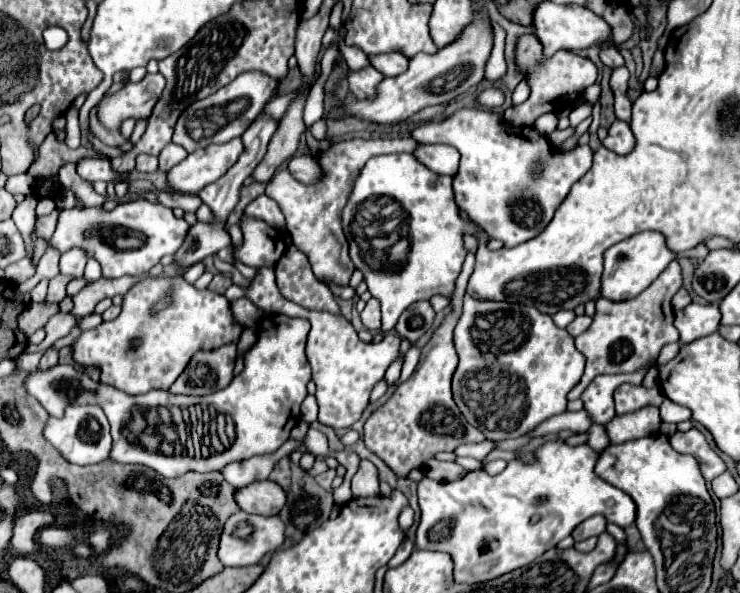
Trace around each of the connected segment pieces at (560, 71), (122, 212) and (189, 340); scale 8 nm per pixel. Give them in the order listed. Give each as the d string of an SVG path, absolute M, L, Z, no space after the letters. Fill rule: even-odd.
M536 34L518 36L514 60L516 60L518 72L528 80L528 86L530 86L528 99L520 106L512 106L504 112L504 120L508 120L510 124L516 124L516 126L534 126L538 116L542 116L546 112L558 112L560 108L574 104L582 96L582 92L590 84L596 82L596 74L598 74L596 66L588 58L578 56L570 50L558 50L550 58L544 58L542 42L538 40Z
M148 200L120 204L112 212L104 212L100 208L70 208L60 212L56 232L48 240L48 246L58 248L60 252L66 252L72 246L86 248L88 256L94 256L100 262L104 278L142 276L158 264L162 256L174 254L176 248L180 248L188 228L188 222L184 218L176 218L172 208L152 204Z
M146 278L124 294L122 312L116 320L102 322L94 330L86 330L74 342L74 356L82 366L98 366L102 370L102 384L128 394L144 394L150 390L168 390L196 350L212 350L226 342L234 342L238 340L240 330L242 328L232 320L230 304L224 296L208 290L196 290L184 278ZM168 290L172 292L172 306L142 322L142 344L136 350L130 350L126 342L130 340L130 302L156 302Z

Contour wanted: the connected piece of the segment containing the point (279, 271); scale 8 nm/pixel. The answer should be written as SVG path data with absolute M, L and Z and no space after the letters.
M296 246L286 248L274 272L278 290L286 300L292 300L304 308L320 308L336 314L340 312L330 288L312 274L306 254Z

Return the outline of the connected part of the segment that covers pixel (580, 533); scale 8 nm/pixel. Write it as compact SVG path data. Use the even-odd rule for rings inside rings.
M594 514L594 516L590 516L588 520L584 520L582 524L578 524L578 526L574 528L572 538L574 538L576 542L580 542L580 540L586 540L586 538L590 538L590 536L598 536L598 534L602 534L604 530L606 530L606 520L604 520L604 516Z

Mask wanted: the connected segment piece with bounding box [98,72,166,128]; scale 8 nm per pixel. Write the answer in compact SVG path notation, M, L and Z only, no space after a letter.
M146 74L144 80L138 84L128 82L122 90L118 90L112 96L104 96L98 104L98 118L106 128L120 128L122 120L126 118L148 118L156 100L160 98L160 92L164 90L164 76L158 74Z

